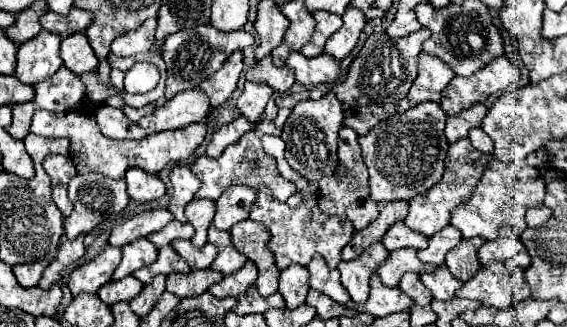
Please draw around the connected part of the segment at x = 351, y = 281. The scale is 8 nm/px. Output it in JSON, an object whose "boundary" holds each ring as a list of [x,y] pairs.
{"boundary":[[[381,242],[371,244],[367,250],[363,250],[361,256],[349,262],[339,262],[337,270],[341,272],[341,284],[349,292],[351,300],[365,302],[369,296],[369,276],[377,272],[377,266],[385,262],[389,252]]]}

